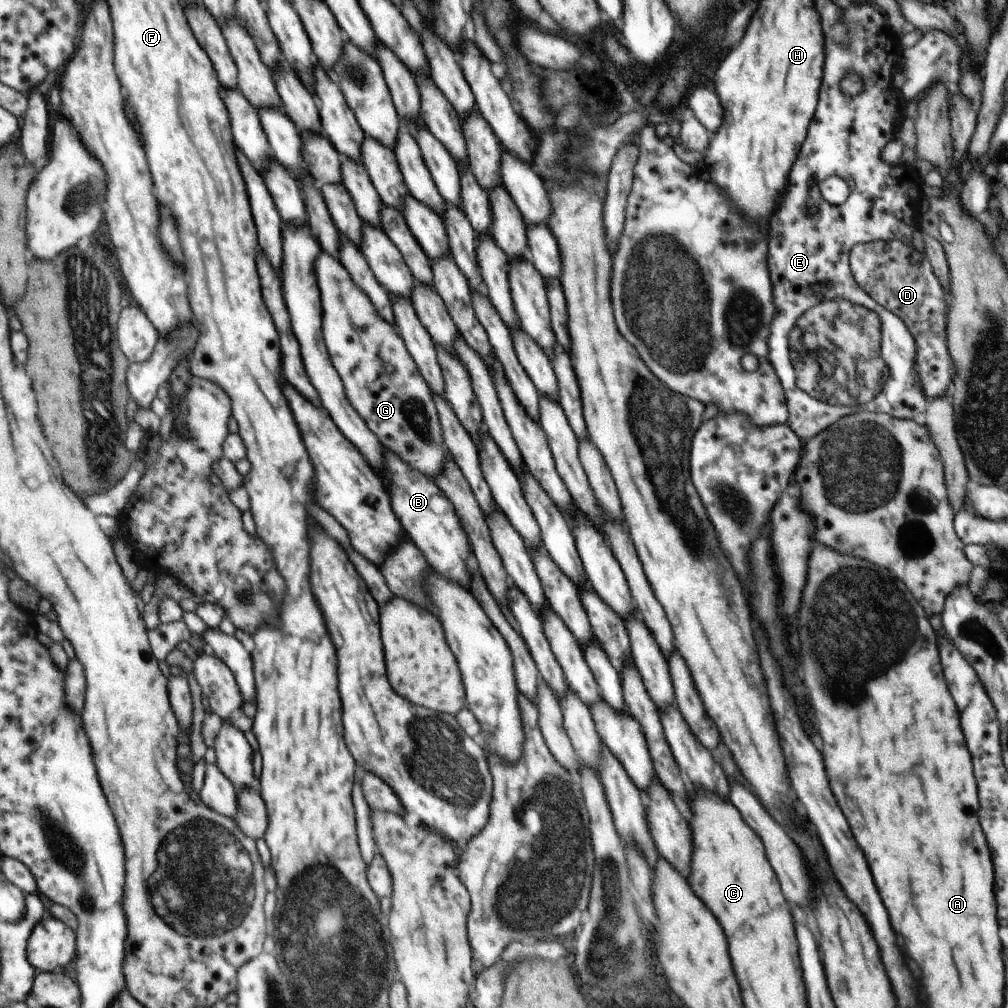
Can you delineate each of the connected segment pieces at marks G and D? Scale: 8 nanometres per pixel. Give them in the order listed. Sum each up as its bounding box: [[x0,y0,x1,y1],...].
[[316,251,447,478],[848,240,953,399]]

